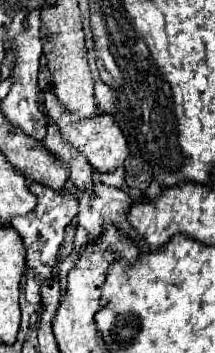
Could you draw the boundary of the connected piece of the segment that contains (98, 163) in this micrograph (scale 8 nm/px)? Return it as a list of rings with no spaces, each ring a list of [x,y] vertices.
[[[54,90],[44,92],[44,104],[48,108],[48,116],[62,130],[64,140],[68,140],[76,150],[82,150],[82,154],[86,154],[86,158],[92,164],[92,168],[96,168],[98,172],[114,172],[116,168],[120,168],[124,164],[124,160],[128,156],[128,146],[126,146],[126,138],[122,134],[122,128],[118,126],[118,120],[114,116],[96,110],[94,116],[78,118],[58,102]]]

